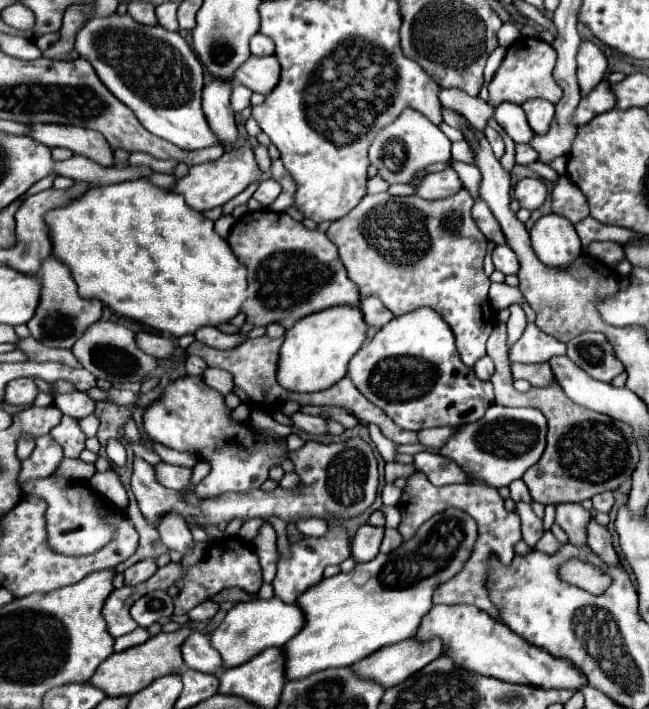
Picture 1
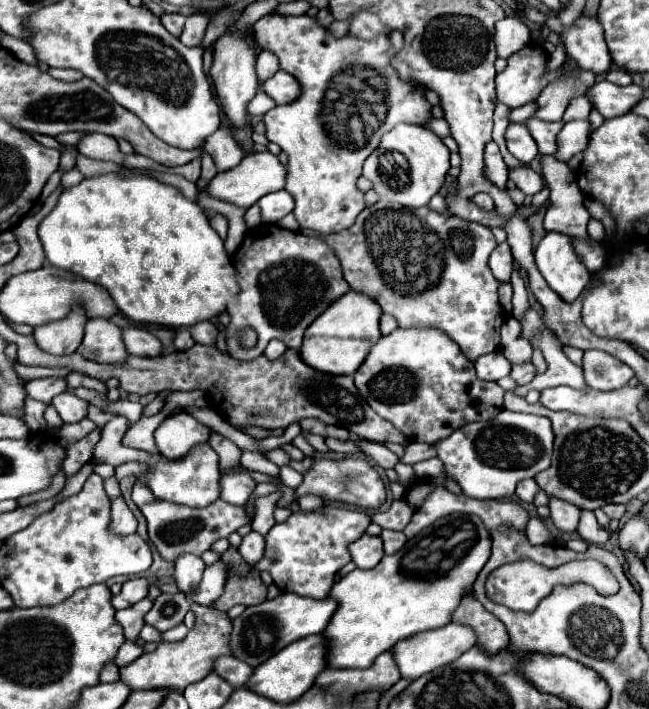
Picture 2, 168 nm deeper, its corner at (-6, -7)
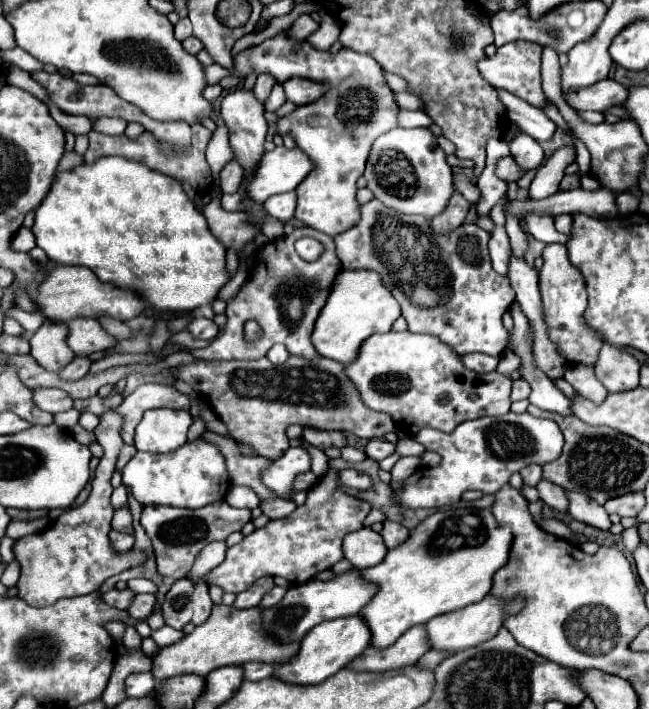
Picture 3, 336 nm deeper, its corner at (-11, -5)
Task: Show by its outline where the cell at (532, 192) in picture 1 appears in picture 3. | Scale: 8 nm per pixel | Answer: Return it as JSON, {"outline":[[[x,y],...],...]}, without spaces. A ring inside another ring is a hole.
{"outline":[[[508,155],[508,157],[498,159],[498,163],[496,163],[496,175],[500,179],[504,179],[504,181],[518,181],[524,175],[524,171],[520,171],[516,167],[516,161]]]}

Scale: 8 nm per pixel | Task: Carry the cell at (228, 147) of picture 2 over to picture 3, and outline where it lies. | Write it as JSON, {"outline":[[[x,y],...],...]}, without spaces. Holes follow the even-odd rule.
{"outline":[[[230,161],[220,173],[222,193],[238,193],[242,181],[244,181],[244,169],[236,161]]]}

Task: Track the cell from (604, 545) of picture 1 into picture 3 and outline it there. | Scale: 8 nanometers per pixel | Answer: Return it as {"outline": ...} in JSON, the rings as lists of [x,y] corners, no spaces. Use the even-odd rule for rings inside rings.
{"outline":[[[566,491],[568,495],[568,513],[582,521],[582,523],[588,523],[592,527],[598,527],[598,529],[604,529],[608,531],[610,529],[610,519],[608,519],[608,513],[604,511],[602,505],[598,505],[594,499],[588,499],[588,495],[584,493],[578,493],[578,491]]]}

